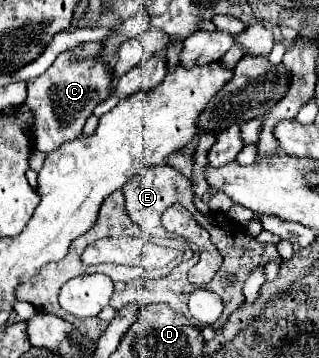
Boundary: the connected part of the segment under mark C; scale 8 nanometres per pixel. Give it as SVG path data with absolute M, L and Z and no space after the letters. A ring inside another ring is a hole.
M86 43L72 51L58 55L54 65L36 79L28 81L28 97L26 105L34 111L36 125L36 149L42 153L52 153L60 149L66 141L78 139L82 135L84 123L90 117L92 109L104 101L112 89L112 73L96 61L100 51L100 43ZM74 57L84 57L84 61L72 63Z

